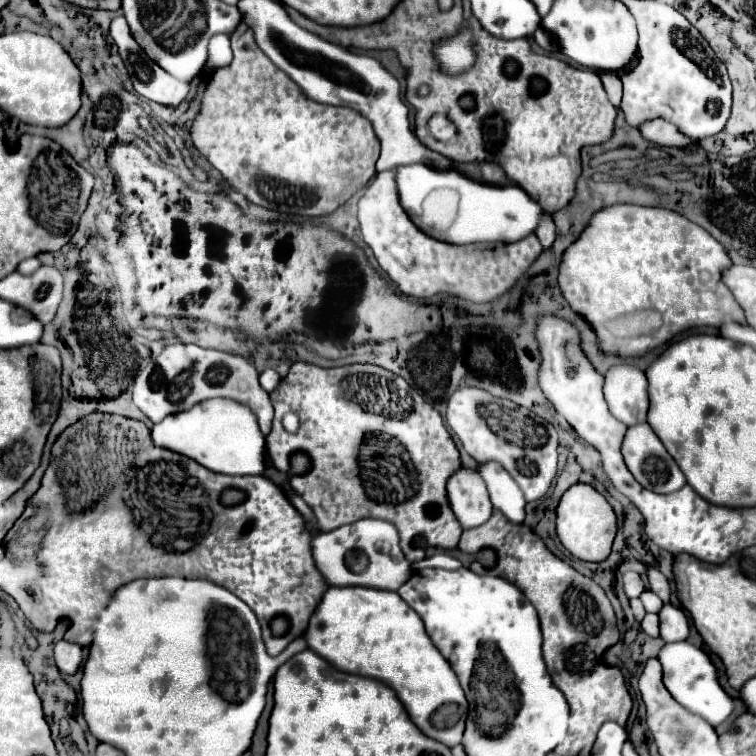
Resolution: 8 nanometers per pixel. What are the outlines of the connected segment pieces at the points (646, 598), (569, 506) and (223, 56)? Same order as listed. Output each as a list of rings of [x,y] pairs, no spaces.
[[[645,590],[645,592],[641,594],[641,602],[643,602],[643,606],[645,606],[647,612],[659,612],[661,606],[663,606],[661,598],[659,598],[655,592],[651,592],[651,590]]]
[[[573,484],[557,506],[557,536],[561,544],[579,560],[603,562],[611,554],[611,544],[617,534],[617,518],[609,502],[587,484]]]
[[[216,34],[209,41],[209,68],[221,68],[231,62],[231,42],[227,34]]]

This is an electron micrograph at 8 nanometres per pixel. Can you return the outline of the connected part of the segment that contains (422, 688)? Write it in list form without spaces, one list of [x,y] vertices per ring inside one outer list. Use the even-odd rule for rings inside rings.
[[[363,586],[329,588],[309,622],[305,640],[311,650],[337,670],[375,678],[393,688],[409,718],[429,738],[451,748],[461,742],[469,710],[465,694],[461,694],[453,668],[427,636],[419,614],[415,614],[397,592]],[[451,702],[455,702],[457,712]],[[451,708],[453,712],[447,714]]]

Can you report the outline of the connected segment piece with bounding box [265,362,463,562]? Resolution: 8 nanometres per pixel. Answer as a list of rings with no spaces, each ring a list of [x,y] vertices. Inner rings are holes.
[[[295,362],[295,364],[291,366],[287,378],[283,378],[281,384],[279,384],[279,388],[277,388],[275,392],[271,392],[271,402],[273,402],[273,408],[275,408],[275,420],[273,420],[271,432],[269,432],[269,436],[267,436],[265,440],[267,440],[267,452],[269,452],[271,458],[273,458],[273,466],[275,466],[277,470],[281,470],[281,472],[289,472],[289,474],[291,474],[291,478],[289,478],[291,488],[293,488],[293,490],[307,502],[307,506],[313,510],[313,514],[315,514],[315,518],[317,518],[317,526],[319,526],[319,530],[323,530],[323,532],[329,532],[329,530],[335,530],[335,528],[339,528],[339,526],[357,522],[357,520],[361,520],[361,518],[381,518],[381,520],[387,520],[387,522],[391,522],[391,524],[397,526],[399,538],[401,538],[401,550],[403,550],[403,554],[405,554],[405,558],[407,558],[409,562],[423,560],[427,548],[449,548],[449,550],[455,548],[457,542],[459,542],[459,538],[461,538],[463,528],[459,526],[455,514],[451,512],[451,506],[449,506],[449,500],[447,500],[447,488],[445,488],[445,484],[447,484],[447,480],[451,478],[451,474],[455,474],[455,470],[461,468],[461,460],[459,460],[459,450],[456,448],[455,442],[453,442],[453,438],[451,438],[451,434],[449,434],[449,430],[445,428],[441,414],[439,414],[429,402],[425,402],[425,398],[423,398],[419,392],[411,396],[411,398],[413,398],[413,406],[409,408],[411,412],[409,412],[407,418],[403,418],[403,422],[395,422],[395,420],[391,420],[391,418],[385,418],[385,416],[379,416],[379,414],[373,414],[373,412],[363,410],[359,404],[347,400],[347,398],[343,396],[343,388],[341,388],[341,380],[347,378],[349,374],[359,372],[359,370],[361,370],[361,366],[319,368],[319,366],[315,366],[315,364],[305,364],[305,362]],[[285,412],[295,412],[295,414],[299,416],[299,430],[297,430],[295,434],[285,432],[285,428],[283,428],[283,424],[281,424],[281,418],[283,418]]]

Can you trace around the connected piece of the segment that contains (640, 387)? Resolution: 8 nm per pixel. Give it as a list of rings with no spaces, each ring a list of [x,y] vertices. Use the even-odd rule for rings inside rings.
[[[629,364],[609,368],[605,376],[605,400],[611,414],[627,426],[647,420],[649,392],[645,374]]]

